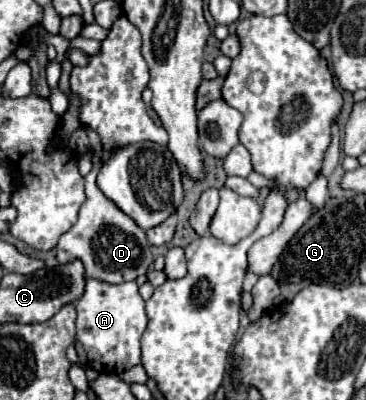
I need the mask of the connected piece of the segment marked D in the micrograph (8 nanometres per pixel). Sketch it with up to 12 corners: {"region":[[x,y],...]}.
{"region":[[85,177],[57,261],[105,283],[147,273],[145,231]]}

